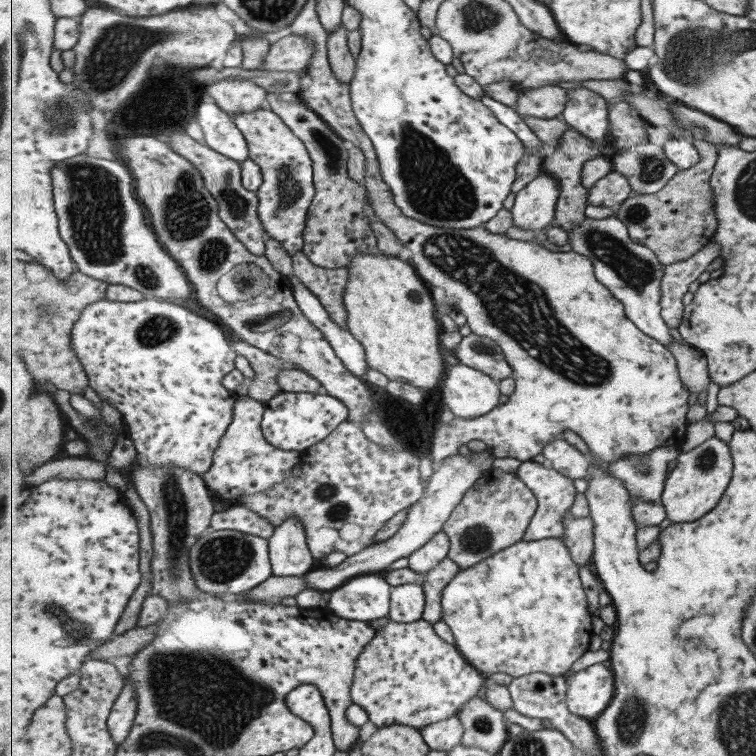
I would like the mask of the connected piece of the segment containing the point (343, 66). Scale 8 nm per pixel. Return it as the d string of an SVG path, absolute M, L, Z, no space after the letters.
M343 25L333 31L328 37L328 58L333 72L342 83L349 83L357 70L356 59L351 54L348 33L350 30Z

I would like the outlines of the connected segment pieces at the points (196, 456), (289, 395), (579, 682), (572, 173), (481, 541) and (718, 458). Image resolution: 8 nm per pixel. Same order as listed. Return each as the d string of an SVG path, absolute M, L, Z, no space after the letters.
M110 297L90 304L81 319L77 321L76 328L72 332L73 348L77 356L84 364L84 369L88 372L90 378L90 387L98 394L99 398L108 400L121 414L123 414L124 422L127 424L127 431L131 440L135 443L138 450L138 462L140 465L151 465L154 467L181 467L190 471L199 473L205 477L208 470L212 467L214 454L217 447L220 446L220 440L228 431L229 425L235 418L234 408L240 399L240 395L232 389L224 386L224 378L235 371L235 358L237 353L227 340L227 336L223 336L221 324L216 324L193 314L191 310L187 310L183 305L172 303L171 301L161 299L147 299L135 302L113 301Z
M284 392L267 404L262 422L265 438L277 448L304 453L328 438L341 423L349 420L350 410L341 399L309 392Z
M597 663L568 675L566 703L573 714L594 721L616 695L616 676L608 663Z
M570 128L563 136L555 151L545 155L544 170L553 175L561 187L560 199L556 206L556 224L568 233L576 226L580 226L588 219L588 188L582 183L582 169L585 163L592 158L601 156L601 149L592 138L585 136L581 131Z
M487 469L484 475L467 491L463 500L452 512L443 531L450 537L451 548L448 554L465 570L475 567L482 560L496 555L504 548L524 540L536 515L539 500L517 472L504 472L501 469Z
M710 438L690 450L684 448L675 460L666 482L662 505L671 522L695 522L721 502L734 477L734 458L727 442Z

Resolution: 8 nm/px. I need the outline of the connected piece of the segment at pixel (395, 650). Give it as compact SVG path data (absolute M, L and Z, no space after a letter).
M423 618L409 624L392 620L376 632L372 643L365 647L357 659L356 682L352 688L353 702L367 712L370 721L378 729L391 727L392 724L405 724L421 730L430 724L457 717L463 706L481 692L486 679L465 659L460 649L443 640L434 624L428 620Z

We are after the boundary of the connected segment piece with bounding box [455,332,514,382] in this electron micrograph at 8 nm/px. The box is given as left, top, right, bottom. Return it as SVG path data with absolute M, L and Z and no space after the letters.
M471 332L461 341L455 354L463 365L485 372L498 382L514 376L506 354L489 337Z

